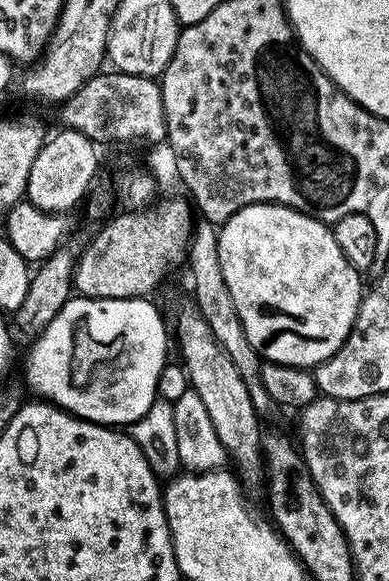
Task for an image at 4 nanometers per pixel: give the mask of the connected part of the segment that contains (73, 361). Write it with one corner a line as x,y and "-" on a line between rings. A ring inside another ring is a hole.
73,296
63,305
61,312
49,320
49,324
39,334
34,342
30,343
27,354
27,386
32,390
32,395
46,400
54,405
60,406
67,413
83,418
87,422
97,422
112,428
127,428
139,418
144,418
151,410
151,405
157,400
158,382
162,375
163,367
169,362
167,357
167,338
169,342
169,326
163,323
157,307
151,303
150,297
145,298
85,298

